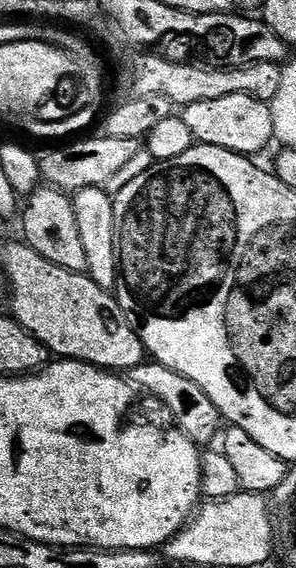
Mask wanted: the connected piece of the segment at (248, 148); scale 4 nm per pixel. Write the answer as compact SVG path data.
M227 95L217 97L215 101L194 101L194 105L183 108L182 118L196 143L214 145L218 149L226 149L239 155L256 157L274 139L271 106L249 95Z

